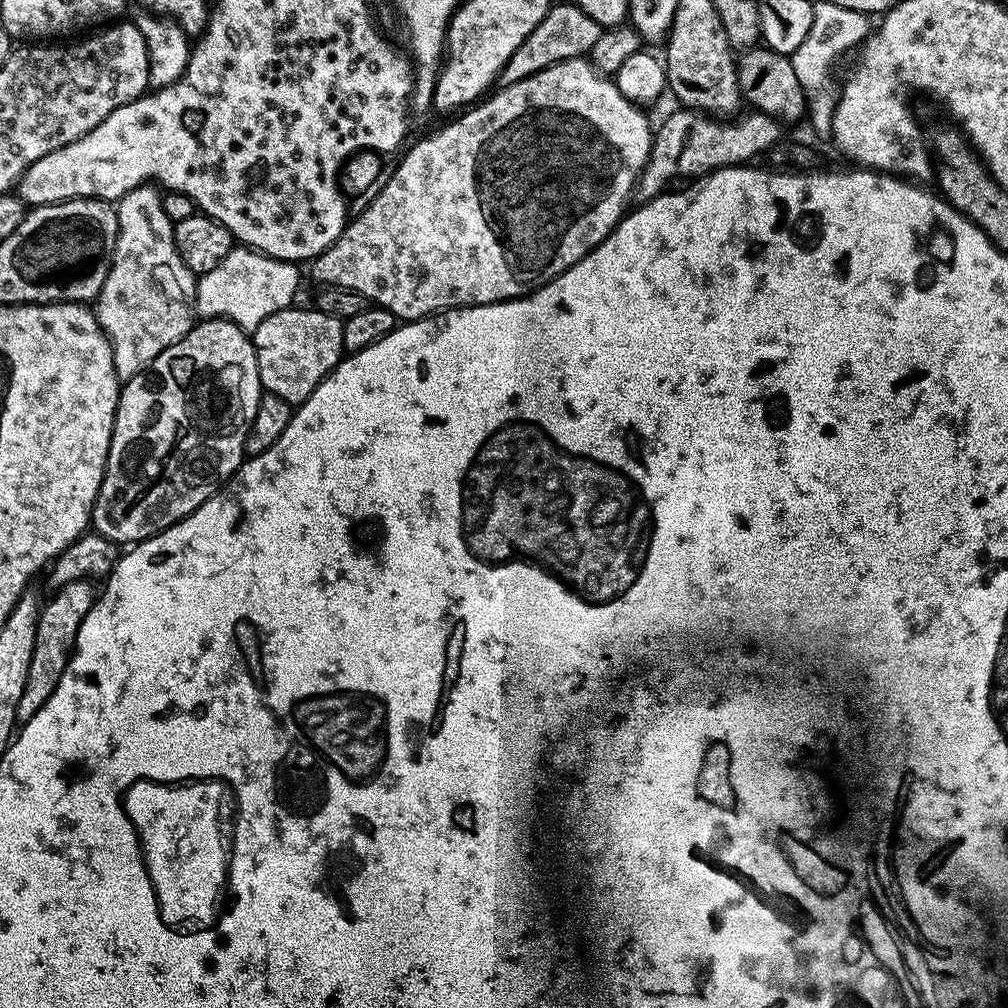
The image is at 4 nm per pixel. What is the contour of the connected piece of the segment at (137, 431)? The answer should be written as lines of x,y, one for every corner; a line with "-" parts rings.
204,318
193,323
190,331
181,340
174,342
166,350
162,350
162,354
158,354
158,358
154,358
154,362
145,372
130,378
121,387
120,401
116,407
116,417
112,427
108,465
104,471
102,486
96,495
96,504
92,507
91,527
117,546
131,546
141,540
148,540
151,536
157,536
162,530
166,530
171,524
176,524
183,516
188,516
195,508
202,506
202,502
206,502
214,493
220,491
221,487
231,480
232,475
244,463
246,459
244,439
248,433
248,424
258,410
261,395
258,358
251,335
245,329
237,326
234,321
223,318

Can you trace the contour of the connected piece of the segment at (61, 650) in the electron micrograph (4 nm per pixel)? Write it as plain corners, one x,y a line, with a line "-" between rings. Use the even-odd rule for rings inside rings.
91,579
75,580
66,586
62,586
52,601
45,603
40,609
40,617
36,623
36,641
30,658
30,670
26,674
26,686
22,690
22,698
18,698
18,710
16,711
17,721
23,722
34,718
42,706
54,694
62,674
66,670
68,660
72,656
72,649
76,646
78,630
90,614
92,607
98,599
98,588

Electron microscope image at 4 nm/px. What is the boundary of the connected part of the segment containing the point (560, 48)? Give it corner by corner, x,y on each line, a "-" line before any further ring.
579,3
556,4
549,7
547,14
540,19
538,26
508,59
501,69
498,80
501,85
513,84
527,76
533,76
535,72
546,70
552,64
563,60
575,60
591,53
594,42
600,36
601,25
594,22
581,10

